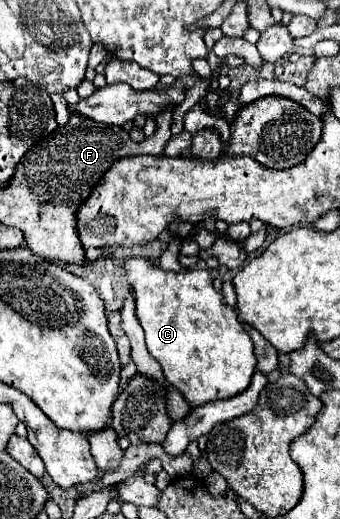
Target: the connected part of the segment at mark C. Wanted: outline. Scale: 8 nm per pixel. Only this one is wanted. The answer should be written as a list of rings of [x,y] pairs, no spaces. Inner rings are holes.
[[[129,257],[123,263],[123,271],[129,287],[135,293],[135,315],[145,331],[147,351],[159,361],[165,379],[177,387],[193,407],[233,397],[249,387],[257,367],[253,343],[239,323],[235,309],[223,301],[221,291],[215,291],[213,277],[207,269],[187,269],[185,273],[175,273],[163,271],[145,257]]]

